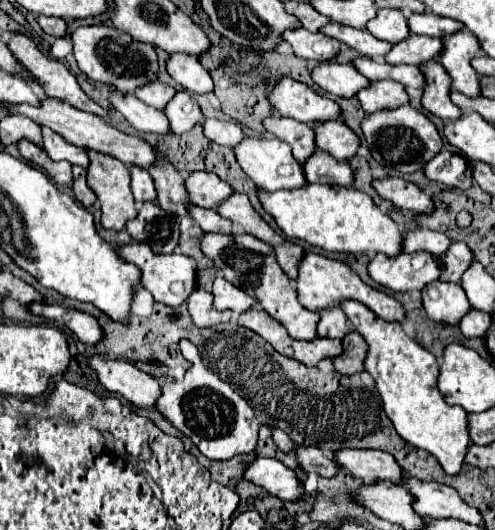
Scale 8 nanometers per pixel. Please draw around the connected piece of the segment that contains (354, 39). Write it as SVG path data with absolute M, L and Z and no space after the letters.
M330 22L322 28L322 34L336 38L344 44L348 44L350 48L354 48L360 56L372 58L372 60L384 60L386 52L392 50L392 46L384 40L376 40L368 30L358 30L358 28L350 28L350 26L342 26L338 22Z

